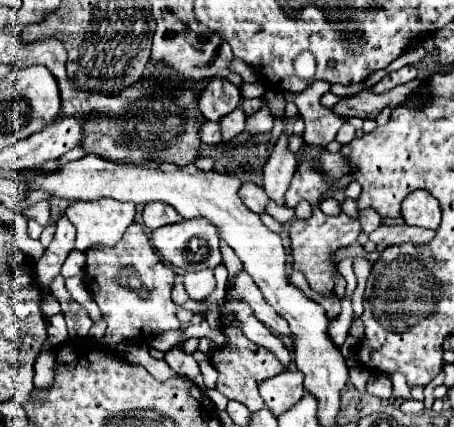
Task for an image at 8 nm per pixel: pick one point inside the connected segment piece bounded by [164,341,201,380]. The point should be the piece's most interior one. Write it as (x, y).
(183, 363)

